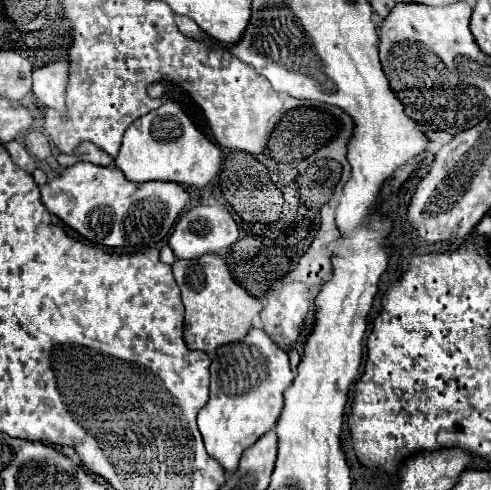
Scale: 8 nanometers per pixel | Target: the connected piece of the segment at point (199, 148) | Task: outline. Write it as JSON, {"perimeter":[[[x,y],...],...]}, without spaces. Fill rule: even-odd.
{"perimeter":[[[164,99],[162,105],[144,117],[136,119],[124,133],[116,167],[130,181],[176,181],[190,187],[204,187],[222,165],[220,147],[210,141],[186,115],[182,105],[174,99]]]}

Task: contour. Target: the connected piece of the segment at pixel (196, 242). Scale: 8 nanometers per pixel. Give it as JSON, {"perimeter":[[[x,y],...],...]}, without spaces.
{"perimeter":[[[198,205],[198,207],[192,207],[190,211],[186,211],[176,221],[176,227],[172,229],[168,243],[170,243],[170,247],[178,259],[196,259],[204,253],[218,253],[222,249],[232,247],[238,241],[238,235],[240,235],[238,225],[234,223],[232,215],[224,207],[220,207],[220,205],[214,205],[214,207]]]}

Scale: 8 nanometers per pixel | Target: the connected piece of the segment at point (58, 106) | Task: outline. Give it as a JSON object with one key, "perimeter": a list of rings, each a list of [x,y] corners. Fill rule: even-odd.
{"perimeter":[[[56,61],[32,73],[36,99],[58,113],[66,113],[66,87],[68,87],[68,61]]]}

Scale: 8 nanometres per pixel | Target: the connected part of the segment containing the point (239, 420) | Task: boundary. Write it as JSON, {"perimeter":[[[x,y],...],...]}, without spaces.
{"perimeter":[[[258,327],[250,329],[242,341],[216,349],[210,365],[210,401],[198,413],[198,429],[204,447],[226,471],[234,473],[242,451],[256,443],[258,437],[272,431],[282,413],[284,391],[292,383],[294,373],[288,355]]]}

